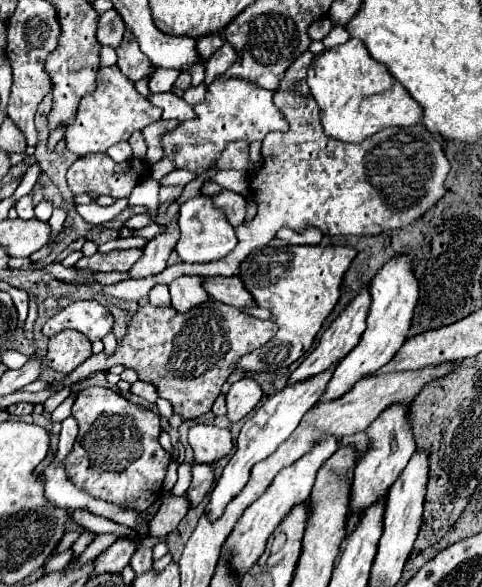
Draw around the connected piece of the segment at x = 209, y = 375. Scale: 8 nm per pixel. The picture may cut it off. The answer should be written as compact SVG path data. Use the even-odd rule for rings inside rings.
M208 300L186 314L176 314L172 306L158 308L146 304L130 320L128 334L112 356L106 356L104 352L90 356L88 362L68 374L64 382L54 384L54 388L70 386L72 382L102 368L108 370L114 364L124 364L126 368L138 372L138 380L152 382L158 390L158 396L166 398L174 406L174 412L182 416L182 420L192 420L210 412L222 384L236 368L240 356L264 346L276 334L276 330L278 326L272 320L252 318L238 308L220 304L216 300Z

